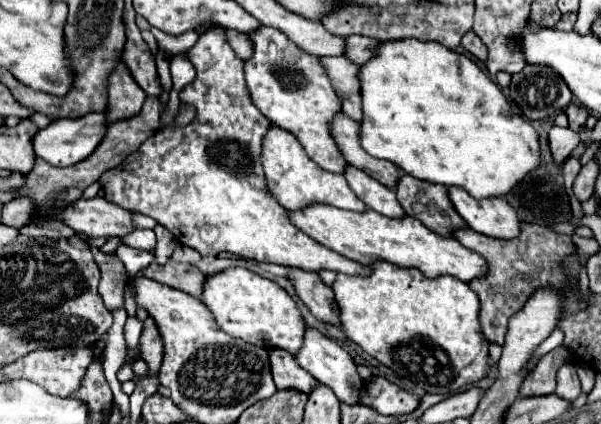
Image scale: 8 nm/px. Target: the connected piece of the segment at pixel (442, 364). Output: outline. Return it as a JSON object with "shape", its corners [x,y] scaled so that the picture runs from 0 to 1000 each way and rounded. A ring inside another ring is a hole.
{"shape":[[[624,611],[624,620],[611,620],[604,630],[617,630],[617,649],[561,644],[557,667],[551,672],[564,724],[564,762],[584,804],[591,804],[604,828],[611,828],[641,866],[657,875],[664,870],[667,889],[684,894],[710,927],[750,932],[810,884],[814,804],[807,800],[794,748],[797,705],[777,667],[750,649],[710,658],[700,639],[691,639],[691,630],[671,634],[637,620],[634,611]]]}

